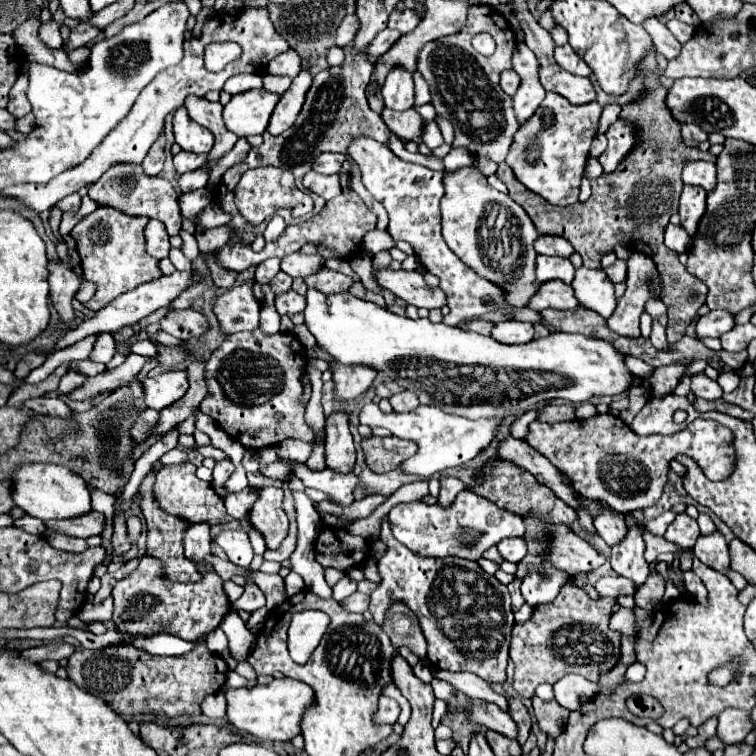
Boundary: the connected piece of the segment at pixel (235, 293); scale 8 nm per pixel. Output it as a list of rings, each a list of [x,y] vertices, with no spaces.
[[[244,282],[228,290],[216,300],[214,314],[220,320],[224,332],[234,334],[242,330],[256,330],[258,328],[258,312],[260,302],[252,294],[252,284]]]

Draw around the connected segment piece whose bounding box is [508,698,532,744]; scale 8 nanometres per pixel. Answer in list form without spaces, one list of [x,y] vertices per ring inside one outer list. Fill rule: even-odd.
[[[510,698],[508,706],[510,706],[510,716],[518,724],[518,742],[524,744],[526,738],[528,738],[528,734],[530,734],[530,724],[532,724],[530,722],[530,714],[528,714],[526,706],[520,700],[516,700],[516,698]]]

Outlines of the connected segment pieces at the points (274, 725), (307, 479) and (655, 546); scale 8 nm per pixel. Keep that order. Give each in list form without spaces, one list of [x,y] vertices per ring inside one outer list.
[[[278,678],[270,684],[256,684],[252,688],[228,688],[226,690],[228,700],[228,722],[240,730],[256,736],[258,740],[270,740],[270,742],[282,742],[292,740],[296,734],[300,734],[300,714],[312,706],[312,688],[300,680],[292,678]]]
[[[294,463],[294,475],[302,480],[304,486],[322,490],[328,494],[334,502],[340,506],[352,504],[352,490],[358,484],[358,476],[354,474],[336,474],[332,470],[322,470],[322,472],[310,472],[304,464]]]
[[[644,532],[644,542],[646,542],[646,562],[652,564],[658,560],[658,556],[662,554],[676,554],[680,552],[678,546],[672,546],[672,542],[660,538],[660,536],[652,536],[648,532]]]

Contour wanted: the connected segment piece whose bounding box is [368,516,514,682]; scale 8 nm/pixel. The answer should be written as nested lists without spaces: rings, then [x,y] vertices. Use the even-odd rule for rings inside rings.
[[[384,516],[380,522],[380,540],[388,550],[378,560],[378,574],[382,580],[370,596],[368,610],[372,612],[374,622],[380,624],[384,620],[388,602],[402,600],[418,616],[422,634],[428,642],[428,660],[434,668],[450,672],[468,670],[486,682],[504,682],[510,660],[510,632],[514,626],[508,588],[494,576],[484,574],[484,570],[472,560],[414,554],[392,536],[388,516]],[[452,588],[456,590],[456,596],[452,596]],[[460,628],[464,630],[460,632]],[[462,636],[472,640],[460,640]]]

